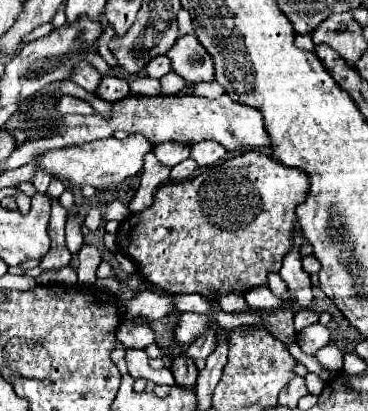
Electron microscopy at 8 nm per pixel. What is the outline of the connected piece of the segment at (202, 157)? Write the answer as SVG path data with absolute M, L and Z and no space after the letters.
M199 142L195 146L191 146L191 158L199 164L199 166L209 166L215 164L217 160L221 160L227 154L227 150L217 144L217 142Z

